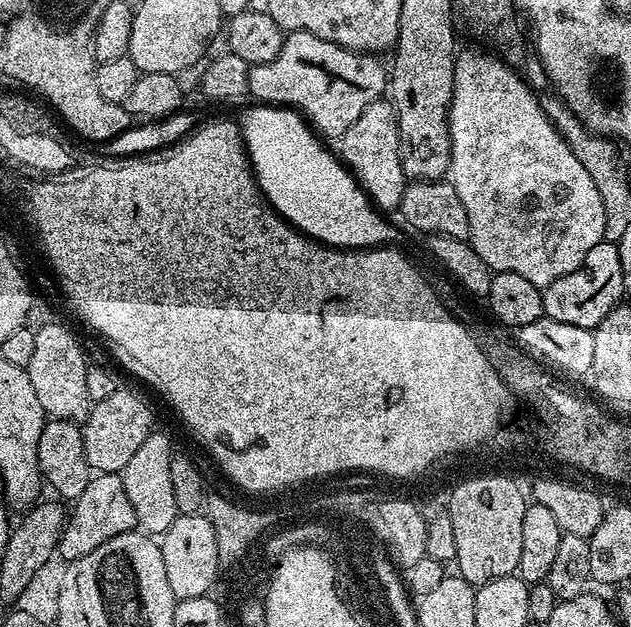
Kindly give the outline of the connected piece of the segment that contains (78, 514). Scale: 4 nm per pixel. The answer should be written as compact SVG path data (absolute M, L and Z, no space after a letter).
M116 473L93 474L92 480L86 485L86 489L82 489L82 497L78 497L71 504L71 507L70 514L67 516L64 525L64 532L60 535L58 544L59 558L64 558L64 561L86 557L86 553L94 553L94 549L98 549L98 545L110 541L110 537L118 537L122 533L126 533L136 527L134 505L130 501L130 497L126 497L123 478Z

